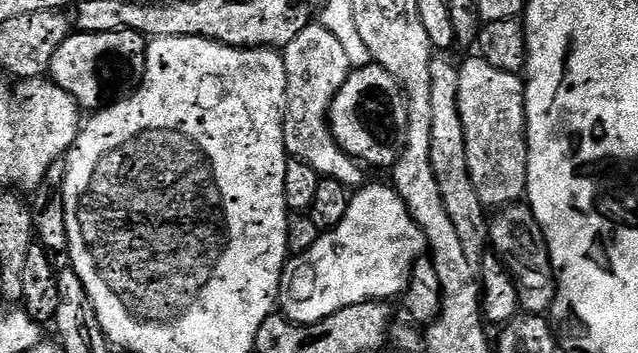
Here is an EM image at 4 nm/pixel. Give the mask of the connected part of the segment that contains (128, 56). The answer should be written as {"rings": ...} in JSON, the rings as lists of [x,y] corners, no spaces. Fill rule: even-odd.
{"rings":[[[137,31],[69,34],[68,39],[58,45],[58,53],[54,53],[50,68],[51,82],[66,89],[66,93],[70,93],[70,97],[74,97],[76,104],[85,112],[95,113],[105,106],[111,91],[116,94],[113,96],[120,97],[129,88],[139,87],[146,73],[148,44],[149,40]]]}

